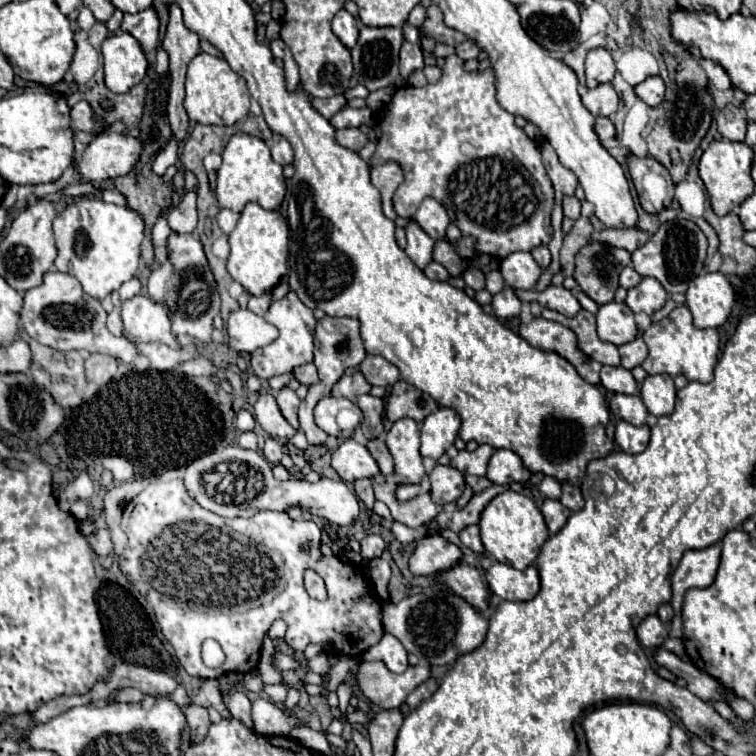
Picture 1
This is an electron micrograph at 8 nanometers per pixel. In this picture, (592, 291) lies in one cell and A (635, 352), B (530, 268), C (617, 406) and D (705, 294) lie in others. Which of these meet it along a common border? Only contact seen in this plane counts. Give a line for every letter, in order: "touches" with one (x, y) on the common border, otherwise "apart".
A: apart
B: apart
C: apart
D: apart

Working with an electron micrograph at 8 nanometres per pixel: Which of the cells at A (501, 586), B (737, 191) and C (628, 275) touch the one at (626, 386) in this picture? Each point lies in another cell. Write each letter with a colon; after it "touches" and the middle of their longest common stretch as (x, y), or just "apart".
A: apart
B: apart
C: apart

